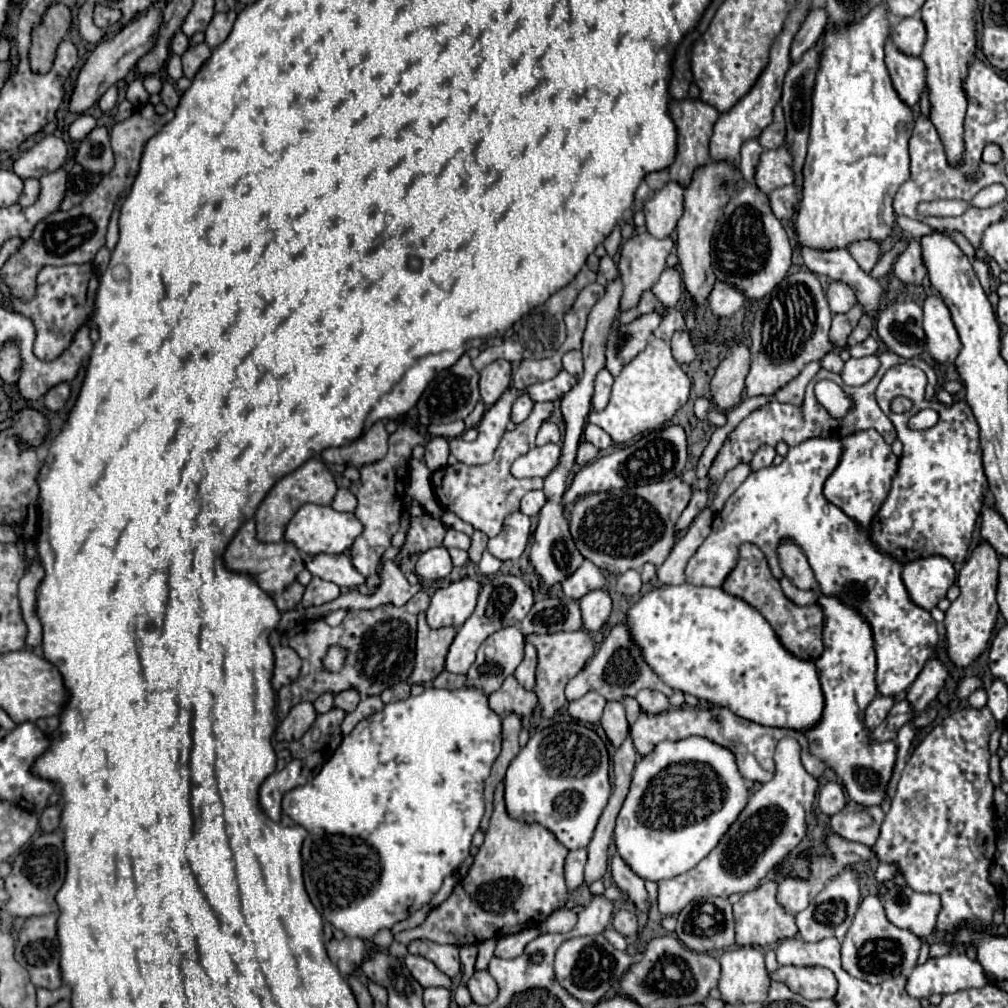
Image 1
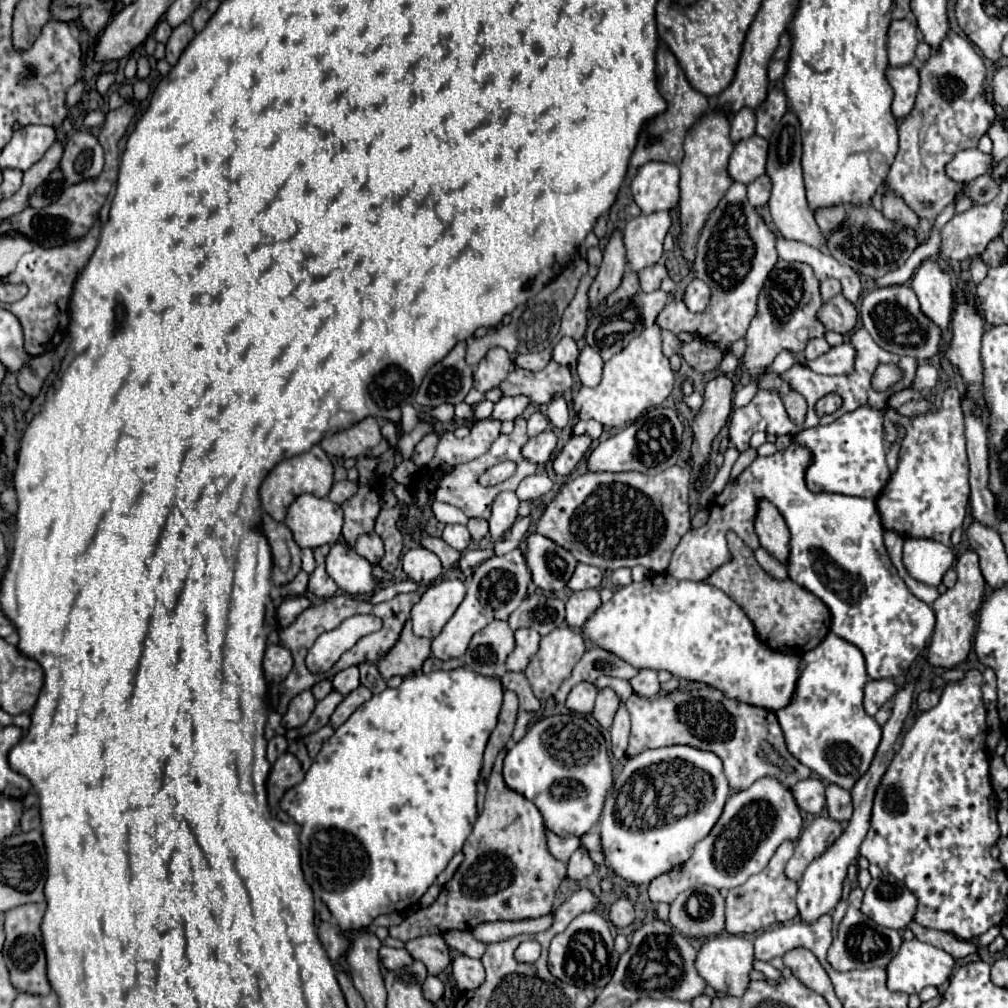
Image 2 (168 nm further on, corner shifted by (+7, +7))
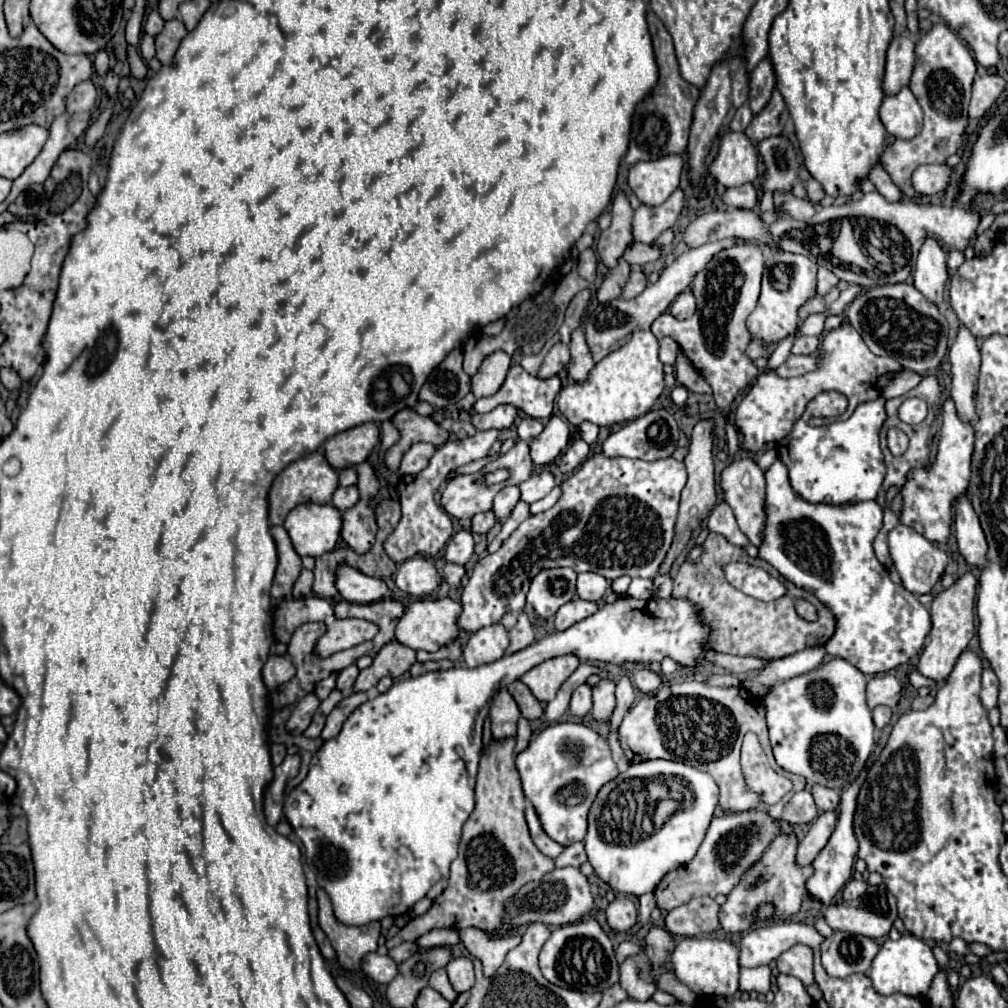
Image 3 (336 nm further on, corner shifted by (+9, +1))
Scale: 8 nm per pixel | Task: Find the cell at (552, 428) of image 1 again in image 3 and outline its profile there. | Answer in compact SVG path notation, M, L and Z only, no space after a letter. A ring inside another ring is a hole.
M525 417L525 419L517 425L519 439L523 439L523 441L533 441L541 431L543 431L543 423L541 423L539 419L533 419L533 417Z

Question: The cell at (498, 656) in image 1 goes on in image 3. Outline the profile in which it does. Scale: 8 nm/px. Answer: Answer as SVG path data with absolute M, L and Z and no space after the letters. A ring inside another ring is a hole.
M501 623L483 627L469 637L463 649L465 665L473 669L473 667L493 663L505 655L507 647L509 647L509 635Z

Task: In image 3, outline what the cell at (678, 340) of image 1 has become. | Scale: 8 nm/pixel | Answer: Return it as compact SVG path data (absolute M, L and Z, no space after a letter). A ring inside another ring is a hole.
M665 337L665 339L659 341L659 345L661 345L661 349L659 349L659 359L661 359L663 363L673 365L673 363L675 363L675 355L677 355L677 343L675 343L673 339Z

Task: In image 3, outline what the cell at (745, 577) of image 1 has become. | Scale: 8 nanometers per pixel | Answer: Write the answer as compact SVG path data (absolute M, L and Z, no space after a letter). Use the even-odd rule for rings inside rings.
M709 533L703 543L703 549L705 549L705 553L697 561L697 565L683 563L679 567L677 575L673 577L673 597L689 597L693 603L697 603L703 609L703 619L713 627L709 647L717 649L719 653L781 659L781 657L793 655L797 651L809 649L809 647L821 647L831 639L831 635L835 631L835 617L813 593L795 587L767 561L749 557L741 547L729 543L719 533ZM729 561L745 561L745 563L765 569L769 575L773 575L787 587L787 593L781 599L771 601L771 603L765 603L765 601L759 601L755 597L741 593L725 579L725 575L721 571L721 567ZM795 599L807 599L809 603L813 603L817 609L817 619L815 621L803 619L793 607Z

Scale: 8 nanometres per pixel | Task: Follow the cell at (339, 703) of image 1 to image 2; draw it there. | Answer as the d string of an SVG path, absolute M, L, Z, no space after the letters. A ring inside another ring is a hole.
M353 665L349 669L343 669L339 671L335 677L333 677L333 687L343 693L343 695L349 695L353 689L359 687L359 669Z

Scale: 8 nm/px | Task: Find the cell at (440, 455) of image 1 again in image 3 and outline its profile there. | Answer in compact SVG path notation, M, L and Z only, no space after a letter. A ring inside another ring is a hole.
M417 443L417 445L413 445L413 447L405 453L405 457L403 457L403 461L401 461L399 475L419 473L421 469L425 469L427 463L429 463L429 459L431 459L431 455L433 455L433 451L435 451L435 447L429 445L429 443Z

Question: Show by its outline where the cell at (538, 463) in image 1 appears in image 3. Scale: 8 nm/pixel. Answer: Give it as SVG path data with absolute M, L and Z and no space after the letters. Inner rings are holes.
M551 417L543 433L531 441L531 459L535 465L553 463L555 457L569 445L569 427L563 419Z

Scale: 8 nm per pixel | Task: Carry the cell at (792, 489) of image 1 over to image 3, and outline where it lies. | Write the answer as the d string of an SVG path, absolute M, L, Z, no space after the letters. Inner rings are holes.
M775 461L767 471L767 525L763 531L763 543L759 547L759 557L771 563L787 581L793 585L815 593L815 597L833 611L837 627L833 637L827 641L825 649L833 657L847 659L851 665L855 665L865 675L877 675L887 673L895 669L897 665L907 663L919 651L923 649L925 637L931 629L931 617L929 611L917 601L913 593L909 593L905 587L895 585L889 577L889 571L879 565L875 551L873 551L873 539L881 529L883 523L883 509L877 501L863 501L863 503L849 503L849 505L825 505L825 503L809 503L801 499L797 493L793 493L793 487L789 485L787 467L783 461Z

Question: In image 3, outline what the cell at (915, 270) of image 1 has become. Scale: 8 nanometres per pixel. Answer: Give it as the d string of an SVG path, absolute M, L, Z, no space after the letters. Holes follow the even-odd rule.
M877 165L871 173L869 173L869 181L877 187L877 191L887 199L887 201L901 201L903 195L897 189L897 185L891 181L891 177L883 171L881 165Z

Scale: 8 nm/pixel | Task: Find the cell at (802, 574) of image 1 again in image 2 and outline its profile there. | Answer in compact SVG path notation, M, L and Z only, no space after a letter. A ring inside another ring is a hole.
M761 499L755 513L755 533L763 549L767 549L781 563L787 563L789 555L789 531L773 503Z

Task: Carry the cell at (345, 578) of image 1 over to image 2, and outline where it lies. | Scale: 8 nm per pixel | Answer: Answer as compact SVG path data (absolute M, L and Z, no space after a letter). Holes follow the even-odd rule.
M335 543L327 555L327 573L331 575L331 579L337 583L337 587L341 591L345 591L347 595L367 595L367 593L373 593L377 587L381 587L381 579L377 579L373 575L373 565L363 559L361 555L355 553L353 547L349 547L347 543Z

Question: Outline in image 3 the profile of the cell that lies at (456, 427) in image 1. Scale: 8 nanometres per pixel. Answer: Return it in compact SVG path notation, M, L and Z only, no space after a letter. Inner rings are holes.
M513 365L509 369L509 375L501 389L485 399L477 399L475 411L477 413L489 413L501 403L509 403L521 411L525 411L529 417L535 419L549 419L553 413L555 397L561 391L561 377L549 377L541 381L539 377L529 375L521 365Z

